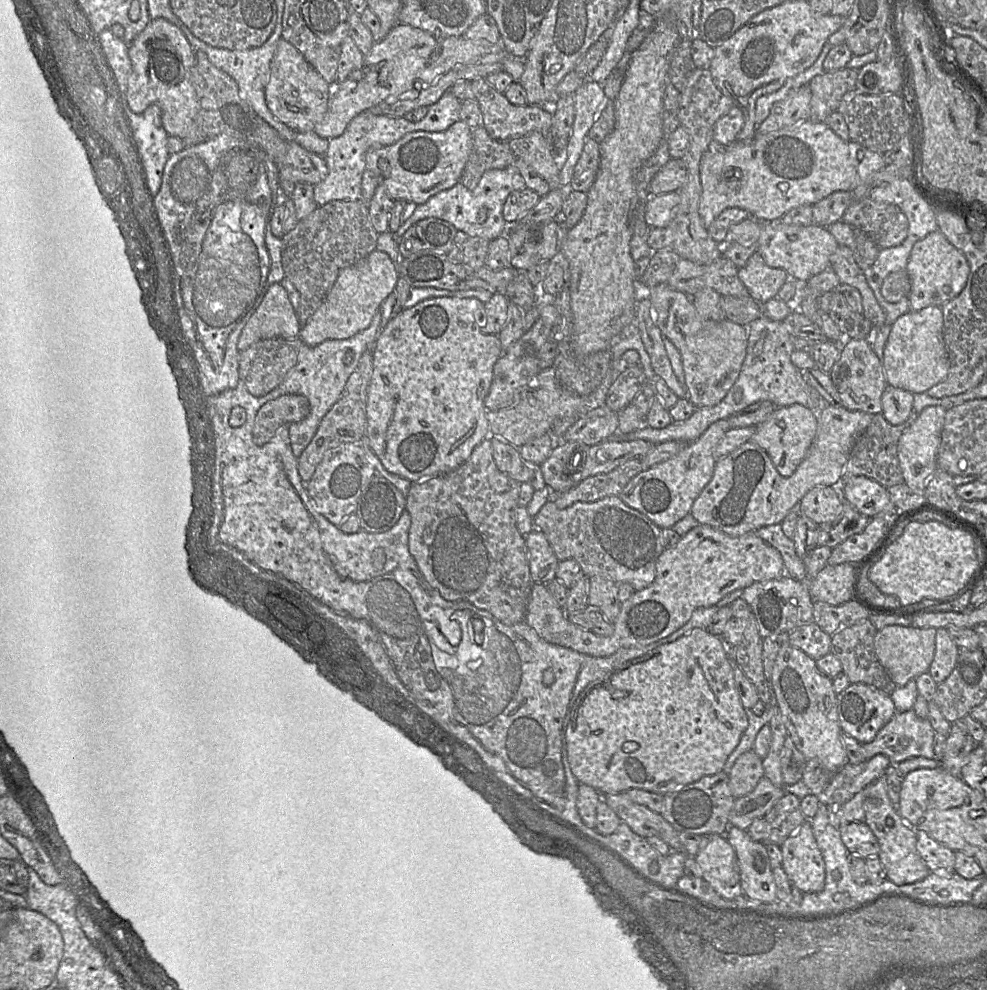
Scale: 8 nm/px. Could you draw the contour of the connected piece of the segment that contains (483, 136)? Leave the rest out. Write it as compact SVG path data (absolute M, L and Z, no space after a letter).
M484 126L476 127L472 130L472 149L460 182L474 189L485 171L505 169L513 165L515 159L508 141L492 138Z

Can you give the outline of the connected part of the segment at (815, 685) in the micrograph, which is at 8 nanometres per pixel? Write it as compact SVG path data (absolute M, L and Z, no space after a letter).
M791 645L782 648L773 666L771 684L788 735L807 760L818 759L824 771L832 774L849 763L841 740L833 681L817 668L816 661Z

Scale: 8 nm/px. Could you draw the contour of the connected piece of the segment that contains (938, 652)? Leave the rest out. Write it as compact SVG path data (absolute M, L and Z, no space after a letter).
M946 628L936 630L935 654L929 667L929 674L940 684L951 674L955 667L959 647L952 641Z

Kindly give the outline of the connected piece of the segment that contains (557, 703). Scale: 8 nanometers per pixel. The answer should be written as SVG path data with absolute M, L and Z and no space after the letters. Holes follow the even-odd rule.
M378 310L374 315L370 325L363 331L357 333L353 337L347 339L331 339L326 340L315 347L310 347L302 342L302 346L298 355L298 361L285 376L284 380L278 387L273 389L271 392L262 397L253 396L248 392L244 384L239 381L237 386L221 392L216 395L208 397L209 411L216 431L216 470L214 476L214 487L215 487L215 515L213 520L213 526L211 530L211 547L217 550L223 550L231 554L234 558L241 561L246 567L257 575L276 581L285 587L295 591L301 597L303 597L317 612L323 616L333 620L337 623L351 638L353 638L358 645L362 648L365 654L371 659L375 668L380 674L386 679L387 682L395 686L401 691L410 701L424 710L426 713L436 719L444 728L453 733L458 738L462 739L469 745L471 745L484 759L490 769L508 785L510 785L515 791L528 797L540 807L553 813L573 824L578 826L584 833L590 837L600 841L605 846L609 847L625 859L640 875L649 881L665 888L665 889L677 889L678 880L685 875L684 864L688 857L685 851L671 851L667 856L660 854L647 842L647 840L633 832L630 827L621 822L617 830L610 835L602 835L594 828L586 826L577 809L577 798L579 790L579 782L572 774L570 769L568 753L567 753L567 740L566 740L566 729L568 723L573 714L573 710L577 706L578 702L585 696L585 689L595 680L600 680L609 676L613 671L617 670L629 661L641 657L648 653L649 650L658 646L659 644L668 641L672 643L679 639L681 636L690 633L693 629L707 629L714 617L719 610L717 605L711 607L703 607L696 609L690 620L682 626L680 629L665 637L657 642L651 643L643 647L634 648L622 648L611 656L608 657L593 657L586 654L576 652L569 648L564 648L551 643L546 642L542 639L534 629L532 629L526 622L522 622L514 625L505 625L497 620L493 615L485 610L476 608L473 604L467 601L448 601L445 600L439 591L433 588L423 573L419 569L414 557L409 551L409 529L411 526L411 517L409 512L405 509L398 520L398 522L389 530L381 533L372 533L364 530L360 530L357 533L347 534L344 533L339 526L332 524L322 514L320 514L314 507L311 498L306 490L306 483L304 483L298 472L297 458L294 456L291 448L289 431L287 425L280 427L275 436L265 445L257 446L253 441L253 427L255 423L256 415L259 409L267 402L274 400L283 395L302 395L303 391L307 391L308 386L315 386L315 390L318 393L317 400L319 403L319 412L329 411L333 405L334 400L339 400L345 394L346 383L350 375L358 368L359 361L363 353L367 350L372 350L373 346L378 338L381 327L382 314ZM347 350L354 352L354 358L351 364L345 364L343 361L344 355ZM236 407L243 407L246 411L245 423L239 427L232 427L229 424L229 417L231 410ZM656 861L659 864L659 870L653 874L650 871L650 864Z

